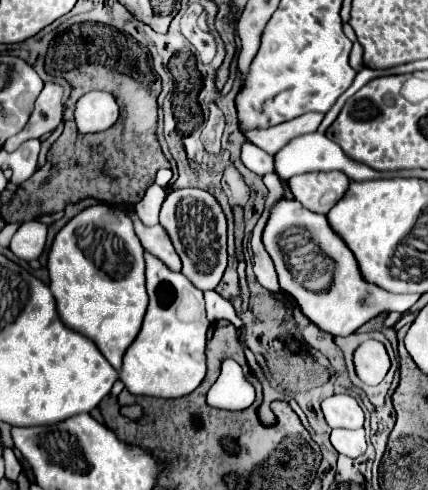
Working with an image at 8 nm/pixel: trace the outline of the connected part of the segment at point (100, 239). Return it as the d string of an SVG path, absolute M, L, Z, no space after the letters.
M97 204L85 208L55 236L47 270L51 272L49 288L57 300L63 324L93 340L111 366L119 370L123 354L137 338L147 310L143 246L131 220L113 206Z

